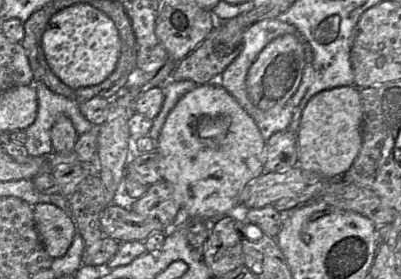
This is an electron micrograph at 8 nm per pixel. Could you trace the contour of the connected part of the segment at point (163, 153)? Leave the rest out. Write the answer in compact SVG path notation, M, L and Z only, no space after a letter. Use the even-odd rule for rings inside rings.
M219 82L198 85L195 89L183 95L168 114L156 140L156 151L160 156L160 168L163 180L174 187L176 200L179 202L181 209L184 209L189 216L203 218L219 218L231 212L236 212L236 214L242 213L239 208L240 193L247 183L264 173L265 147L266 141L263 139L253 118Z

